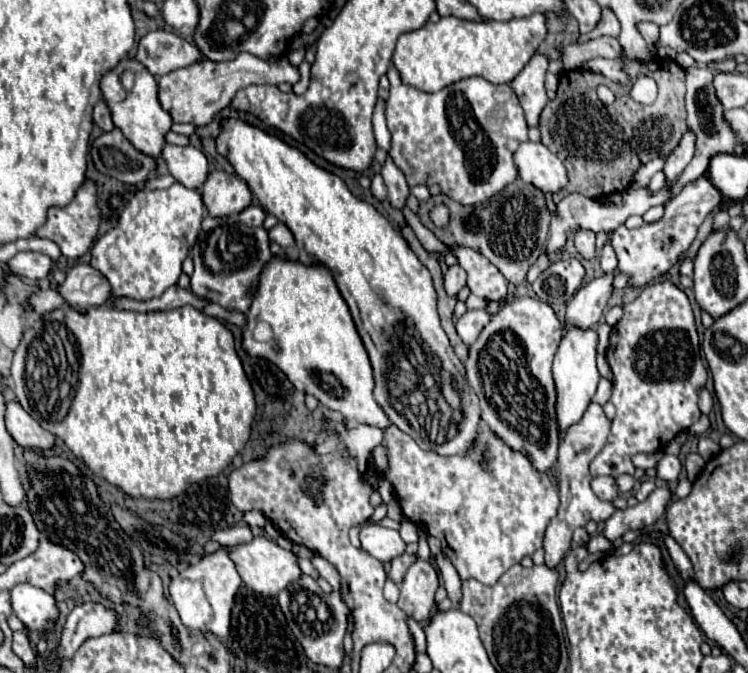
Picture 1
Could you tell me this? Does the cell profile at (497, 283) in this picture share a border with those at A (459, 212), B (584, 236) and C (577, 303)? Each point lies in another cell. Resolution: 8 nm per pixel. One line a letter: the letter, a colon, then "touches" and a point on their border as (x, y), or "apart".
A: touches (485, 257)
B: apart
C: apart

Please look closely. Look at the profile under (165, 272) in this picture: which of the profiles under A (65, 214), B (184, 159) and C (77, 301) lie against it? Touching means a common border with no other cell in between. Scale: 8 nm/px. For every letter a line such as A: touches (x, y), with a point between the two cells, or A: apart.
A: touches (90, 247)
B: touches (187, 186)
C: touches (103, 277)

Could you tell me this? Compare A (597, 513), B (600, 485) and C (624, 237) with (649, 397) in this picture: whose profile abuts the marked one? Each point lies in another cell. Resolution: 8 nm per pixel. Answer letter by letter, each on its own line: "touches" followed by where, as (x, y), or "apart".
A: touches (600, 451)
B: touches (605, 475)
C: touches (649, 282)

